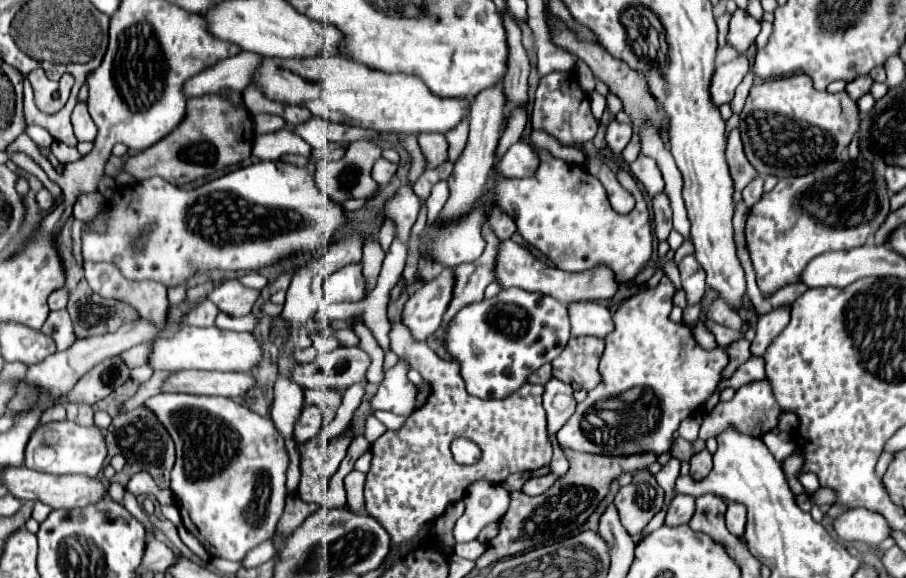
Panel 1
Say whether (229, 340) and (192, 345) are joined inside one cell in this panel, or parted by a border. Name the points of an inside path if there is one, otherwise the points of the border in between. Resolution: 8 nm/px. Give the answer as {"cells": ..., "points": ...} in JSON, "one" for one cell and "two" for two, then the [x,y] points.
{"cells":"one","points":[[211,347]]}

